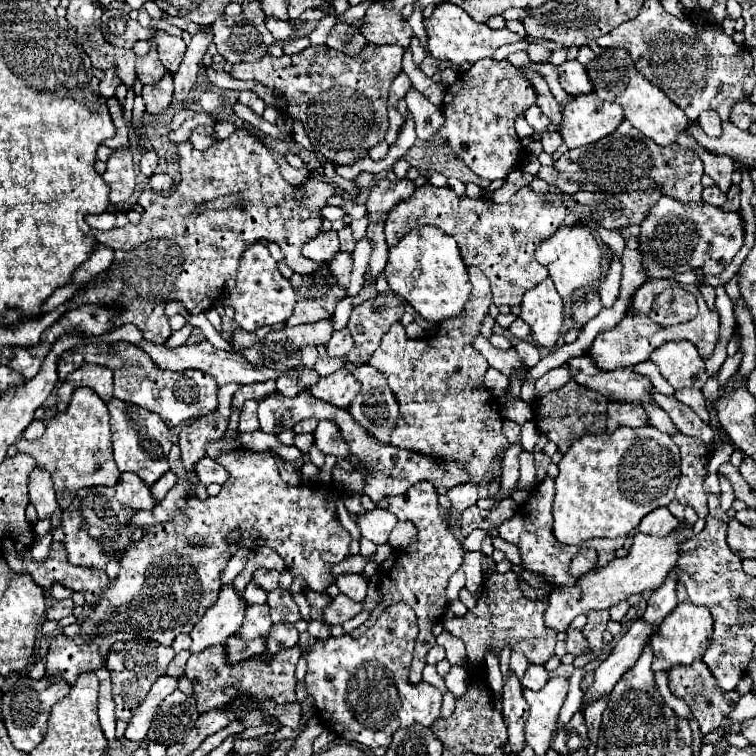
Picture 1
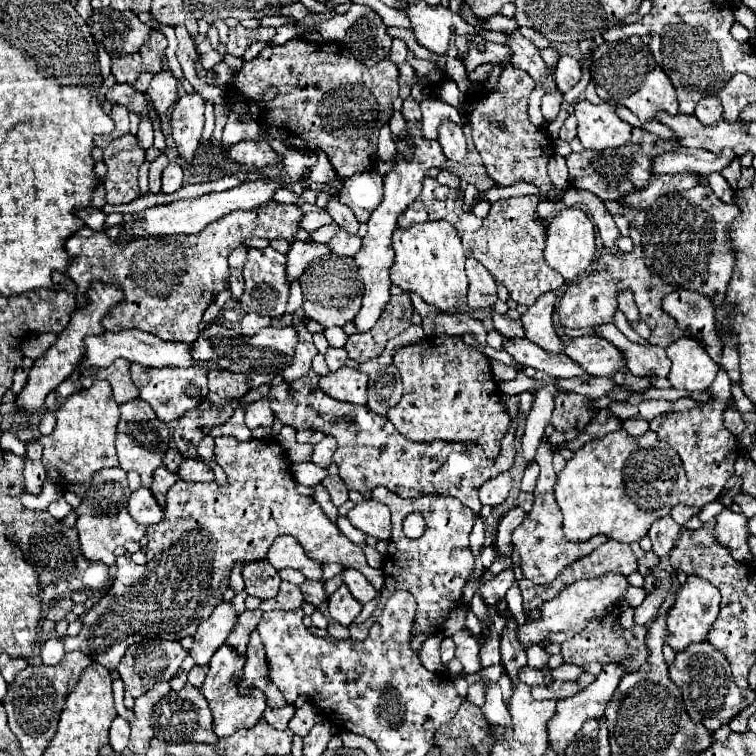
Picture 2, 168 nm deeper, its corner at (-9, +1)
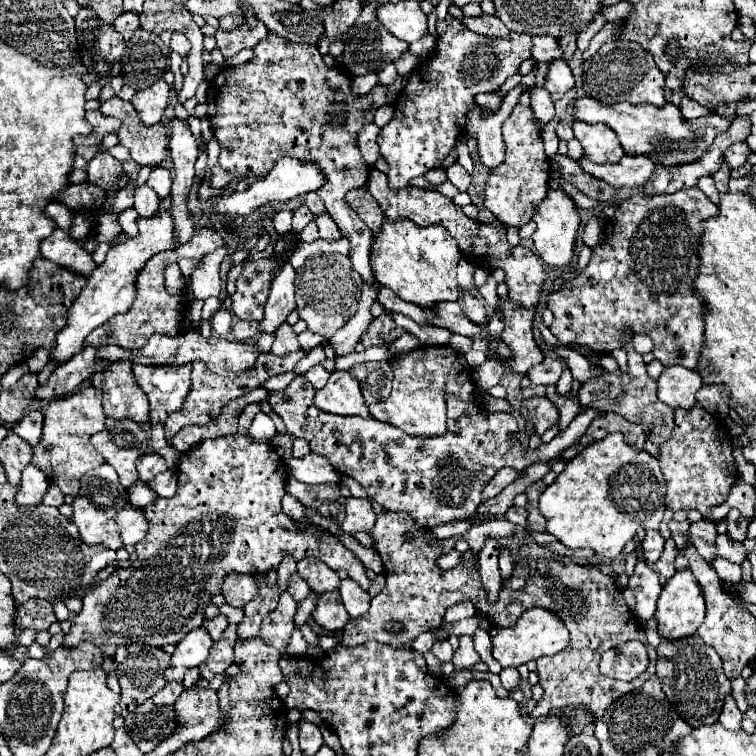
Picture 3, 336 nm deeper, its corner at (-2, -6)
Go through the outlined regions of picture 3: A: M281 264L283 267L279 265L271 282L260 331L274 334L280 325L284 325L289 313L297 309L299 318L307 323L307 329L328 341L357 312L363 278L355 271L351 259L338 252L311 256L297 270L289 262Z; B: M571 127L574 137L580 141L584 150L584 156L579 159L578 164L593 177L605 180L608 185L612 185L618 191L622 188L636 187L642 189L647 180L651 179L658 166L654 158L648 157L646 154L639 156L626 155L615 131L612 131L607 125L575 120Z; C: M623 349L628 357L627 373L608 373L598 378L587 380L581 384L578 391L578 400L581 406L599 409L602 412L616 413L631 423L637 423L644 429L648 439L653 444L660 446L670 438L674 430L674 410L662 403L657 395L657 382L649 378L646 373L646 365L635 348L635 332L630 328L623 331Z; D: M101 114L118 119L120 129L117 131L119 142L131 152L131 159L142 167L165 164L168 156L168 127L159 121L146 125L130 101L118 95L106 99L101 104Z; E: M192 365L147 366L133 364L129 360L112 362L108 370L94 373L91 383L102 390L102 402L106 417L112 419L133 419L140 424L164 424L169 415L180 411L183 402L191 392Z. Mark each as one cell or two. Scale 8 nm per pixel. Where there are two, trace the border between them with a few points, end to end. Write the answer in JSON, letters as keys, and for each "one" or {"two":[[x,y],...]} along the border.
{"A":{"two":[[296,270],[293,280],[296,308]]},"B":{"two":[[625,155],[615,163],[596,163],[584,156]]},"C":"one","D":"one","E":{"two":[[133,364],[131,370],[134,381],[148,400],[148,422]]}}

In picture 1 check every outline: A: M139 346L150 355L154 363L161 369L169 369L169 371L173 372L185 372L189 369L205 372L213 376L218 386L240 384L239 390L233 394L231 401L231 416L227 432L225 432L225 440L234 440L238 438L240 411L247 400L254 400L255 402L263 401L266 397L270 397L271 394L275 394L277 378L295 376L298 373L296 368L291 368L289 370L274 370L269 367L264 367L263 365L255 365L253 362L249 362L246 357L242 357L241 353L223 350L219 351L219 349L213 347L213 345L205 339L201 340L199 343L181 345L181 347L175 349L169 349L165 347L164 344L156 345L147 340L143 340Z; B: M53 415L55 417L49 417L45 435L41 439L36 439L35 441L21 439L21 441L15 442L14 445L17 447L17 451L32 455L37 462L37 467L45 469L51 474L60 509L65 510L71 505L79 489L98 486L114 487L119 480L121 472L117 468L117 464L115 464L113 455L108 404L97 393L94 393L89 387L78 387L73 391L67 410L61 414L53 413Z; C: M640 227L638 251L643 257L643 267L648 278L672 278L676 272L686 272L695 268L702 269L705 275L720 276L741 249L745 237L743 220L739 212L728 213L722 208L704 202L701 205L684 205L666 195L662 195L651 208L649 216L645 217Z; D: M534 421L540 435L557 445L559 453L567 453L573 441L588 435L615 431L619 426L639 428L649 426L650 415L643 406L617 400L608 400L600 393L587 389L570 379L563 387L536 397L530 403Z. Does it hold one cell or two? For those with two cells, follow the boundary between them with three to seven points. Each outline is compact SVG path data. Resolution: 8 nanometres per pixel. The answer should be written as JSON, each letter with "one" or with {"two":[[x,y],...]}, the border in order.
{"A":{"two":[[275,381],[269,379],[240,386]]},"B":"one","C":"one","D":{"two":[[611,401],[606,409],[606,431]]}}

